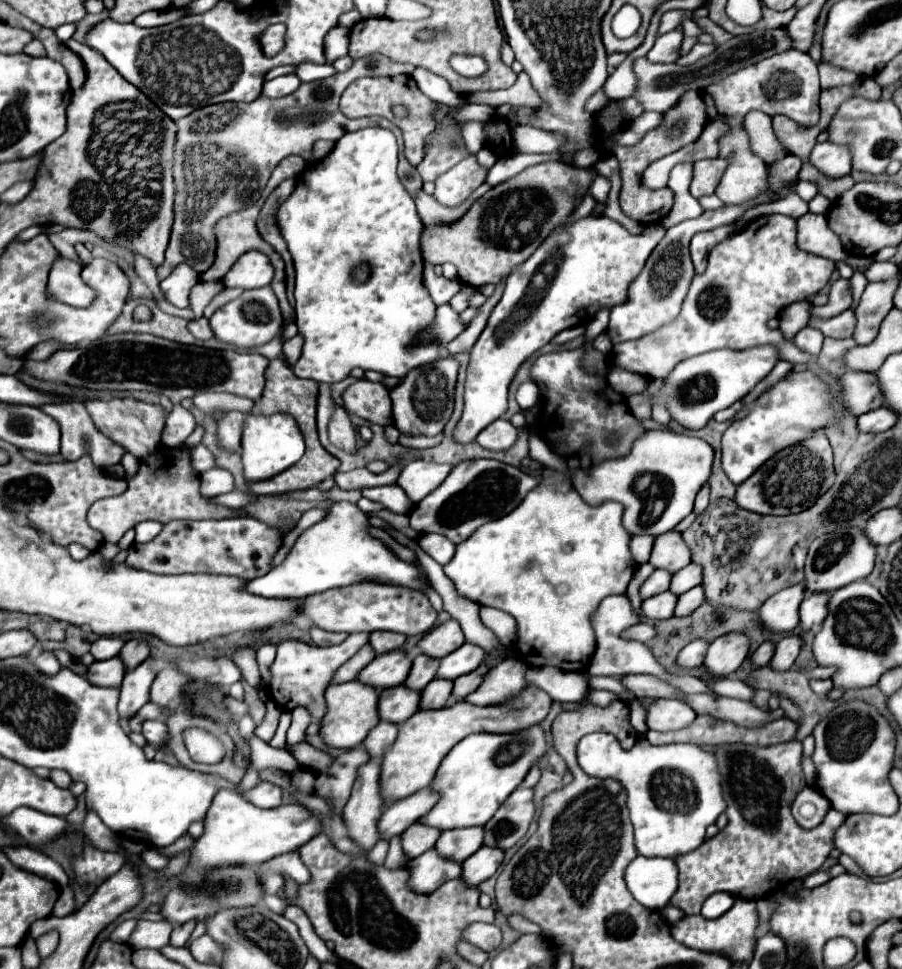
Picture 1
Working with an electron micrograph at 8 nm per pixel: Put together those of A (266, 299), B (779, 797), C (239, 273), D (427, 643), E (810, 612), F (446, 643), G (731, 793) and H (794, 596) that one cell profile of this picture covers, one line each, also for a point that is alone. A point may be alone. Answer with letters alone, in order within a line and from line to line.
A
B G
C
D F
E
H

